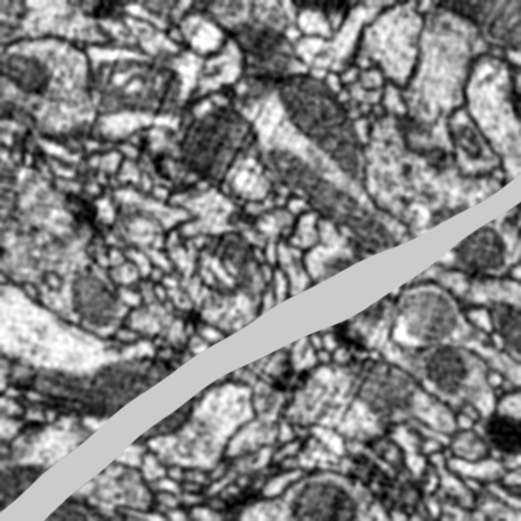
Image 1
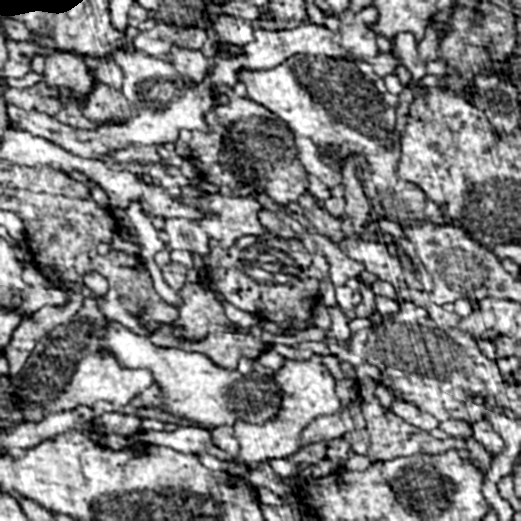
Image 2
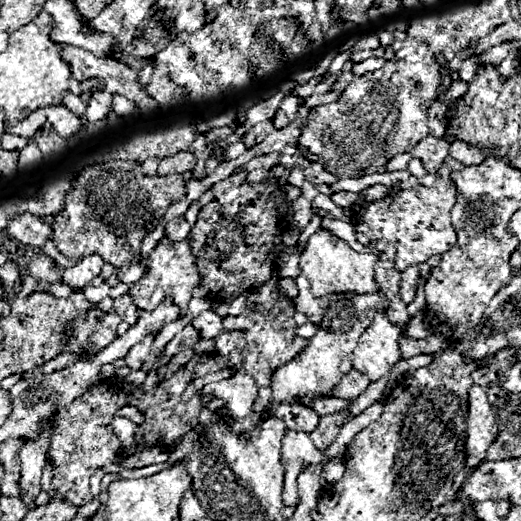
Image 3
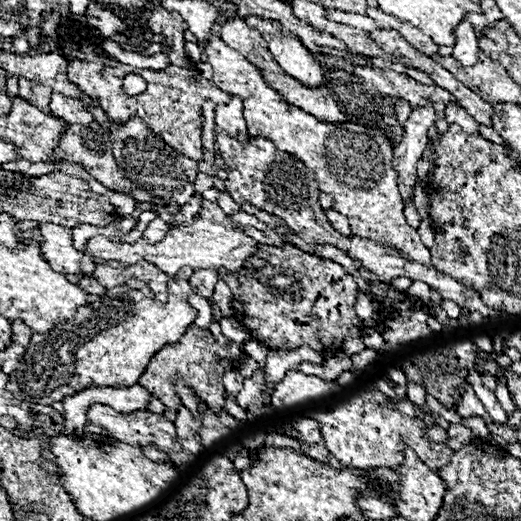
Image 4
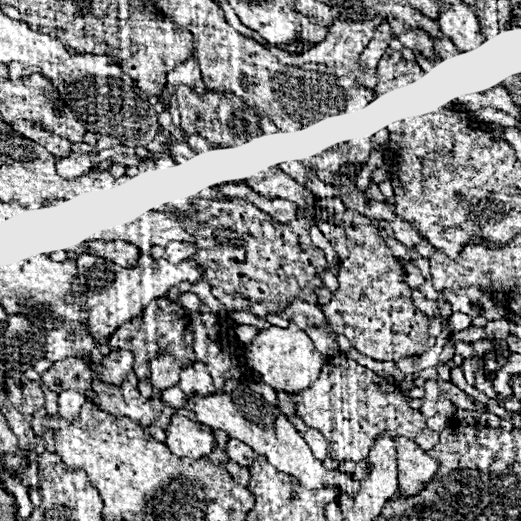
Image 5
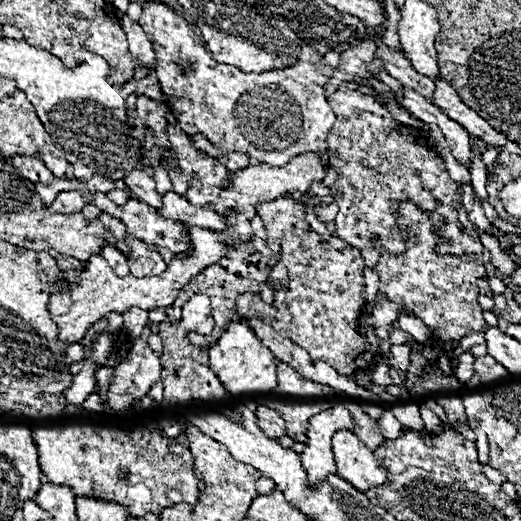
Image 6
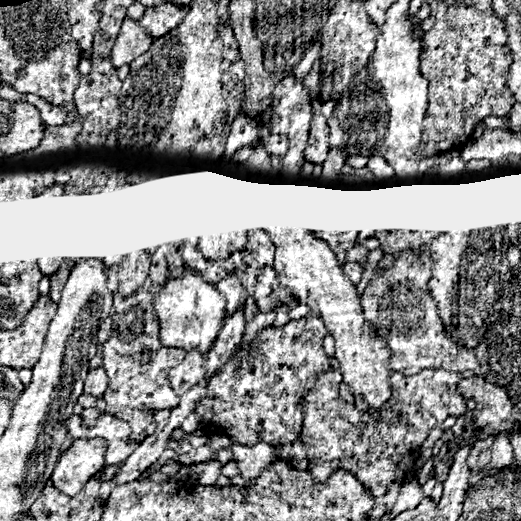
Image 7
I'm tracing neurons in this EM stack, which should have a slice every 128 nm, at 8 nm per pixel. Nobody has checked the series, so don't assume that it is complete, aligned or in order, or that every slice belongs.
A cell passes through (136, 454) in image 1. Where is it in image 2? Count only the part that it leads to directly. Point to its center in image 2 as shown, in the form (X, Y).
(189, 440)

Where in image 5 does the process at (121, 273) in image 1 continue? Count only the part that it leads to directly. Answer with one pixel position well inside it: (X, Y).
(176, 252)

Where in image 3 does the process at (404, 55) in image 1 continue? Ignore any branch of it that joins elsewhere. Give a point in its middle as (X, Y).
(32, 70)

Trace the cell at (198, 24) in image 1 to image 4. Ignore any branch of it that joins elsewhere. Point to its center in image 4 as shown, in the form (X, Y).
(290, 52)

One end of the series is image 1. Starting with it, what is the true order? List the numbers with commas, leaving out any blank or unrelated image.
1, 2, 3, 4, 5, 6, 7

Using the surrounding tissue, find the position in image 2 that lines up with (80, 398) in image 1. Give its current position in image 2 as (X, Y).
(179, 416)

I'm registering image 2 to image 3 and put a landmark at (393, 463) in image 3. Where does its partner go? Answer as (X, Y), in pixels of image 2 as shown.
(161, 493)

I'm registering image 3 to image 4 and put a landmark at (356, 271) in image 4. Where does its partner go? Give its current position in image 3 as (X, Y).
(217, 165)

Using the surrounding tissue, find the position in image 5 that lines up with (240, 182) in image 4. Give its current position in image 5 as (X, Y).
(195, 121)

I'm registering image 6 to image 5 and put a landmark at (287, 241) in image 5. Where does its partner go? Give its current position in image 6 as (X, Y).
(247, 257)

